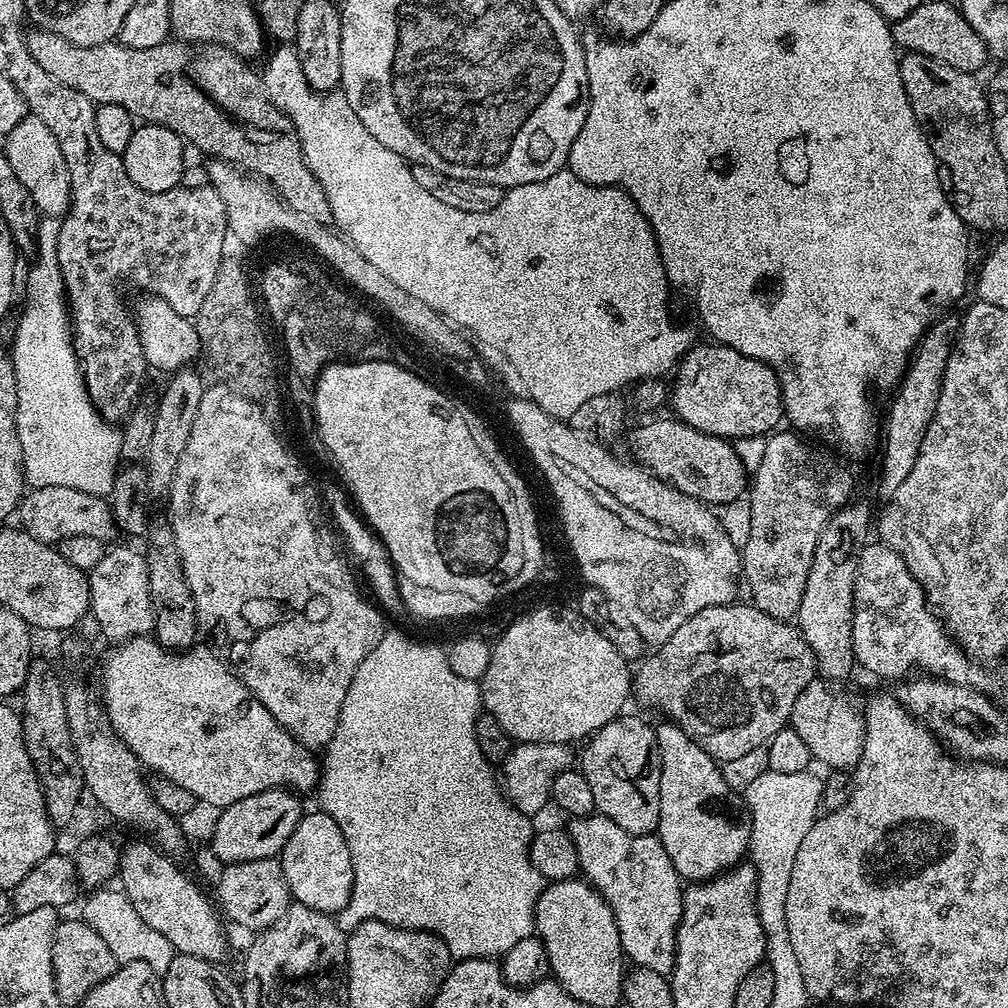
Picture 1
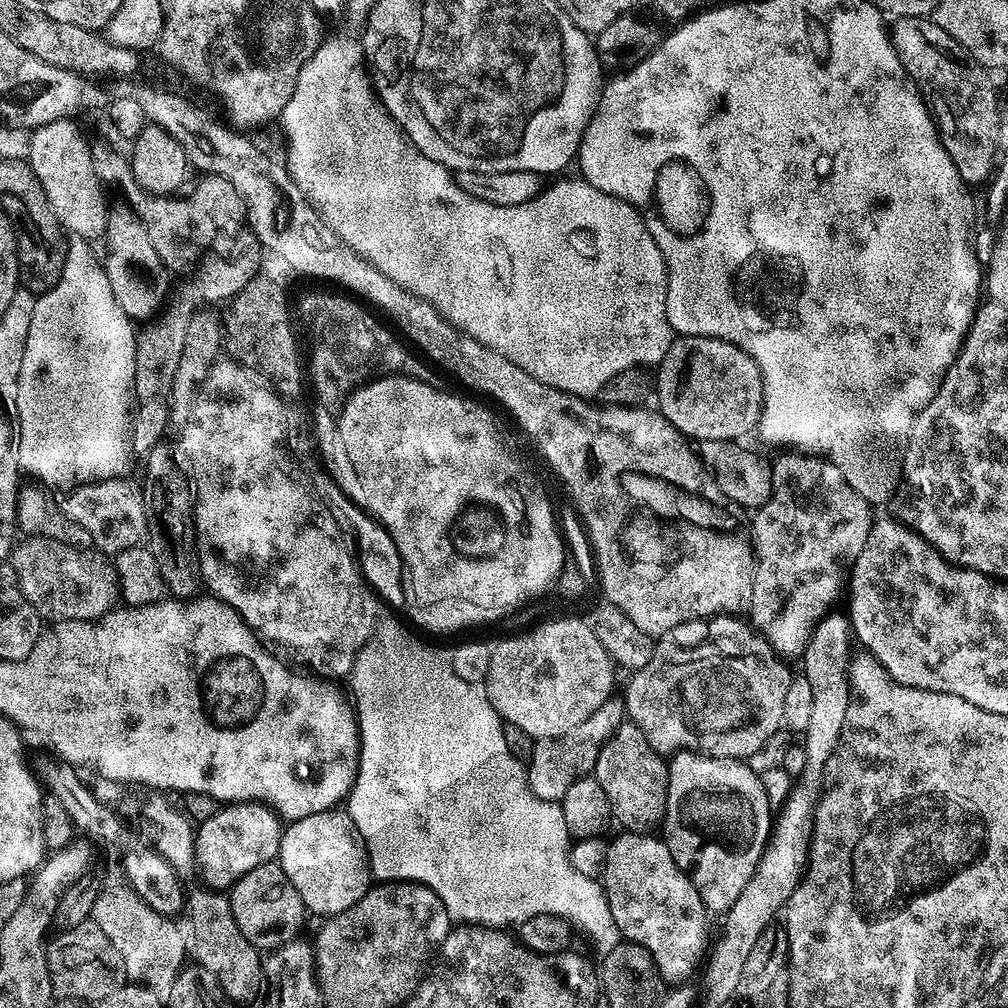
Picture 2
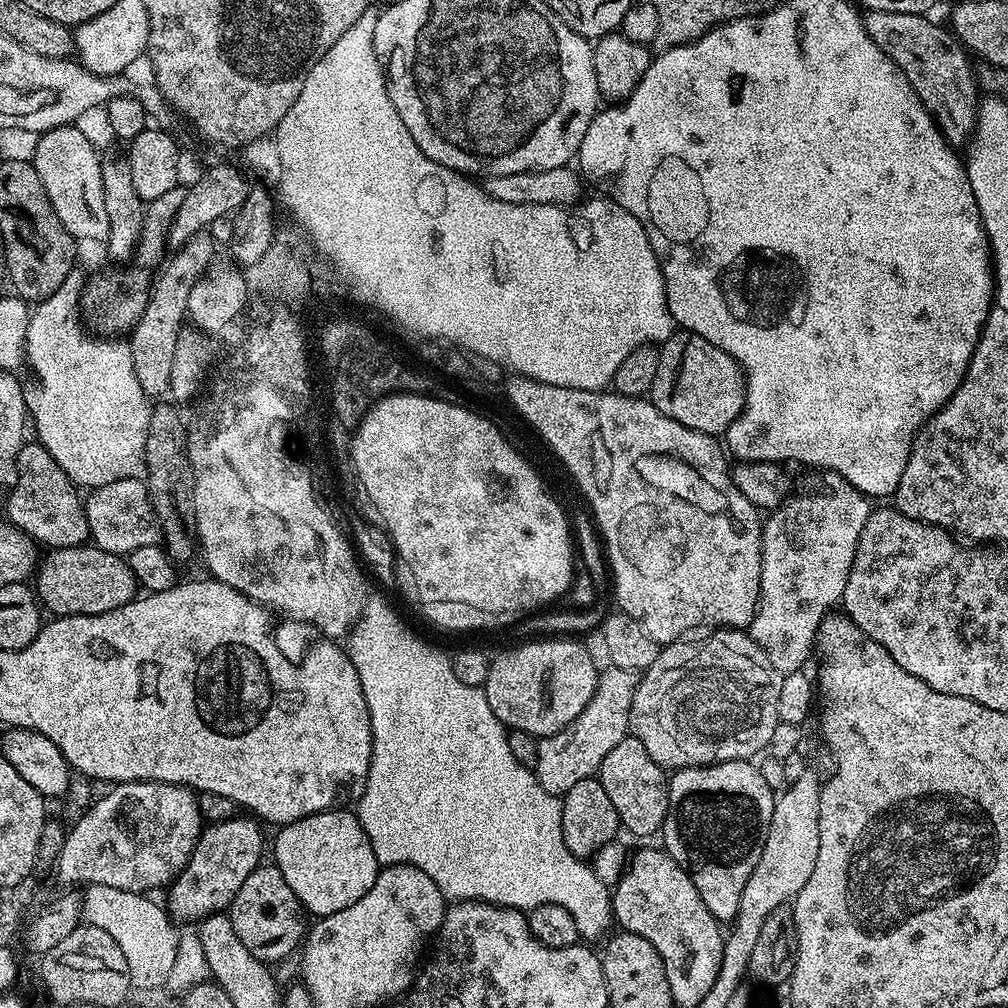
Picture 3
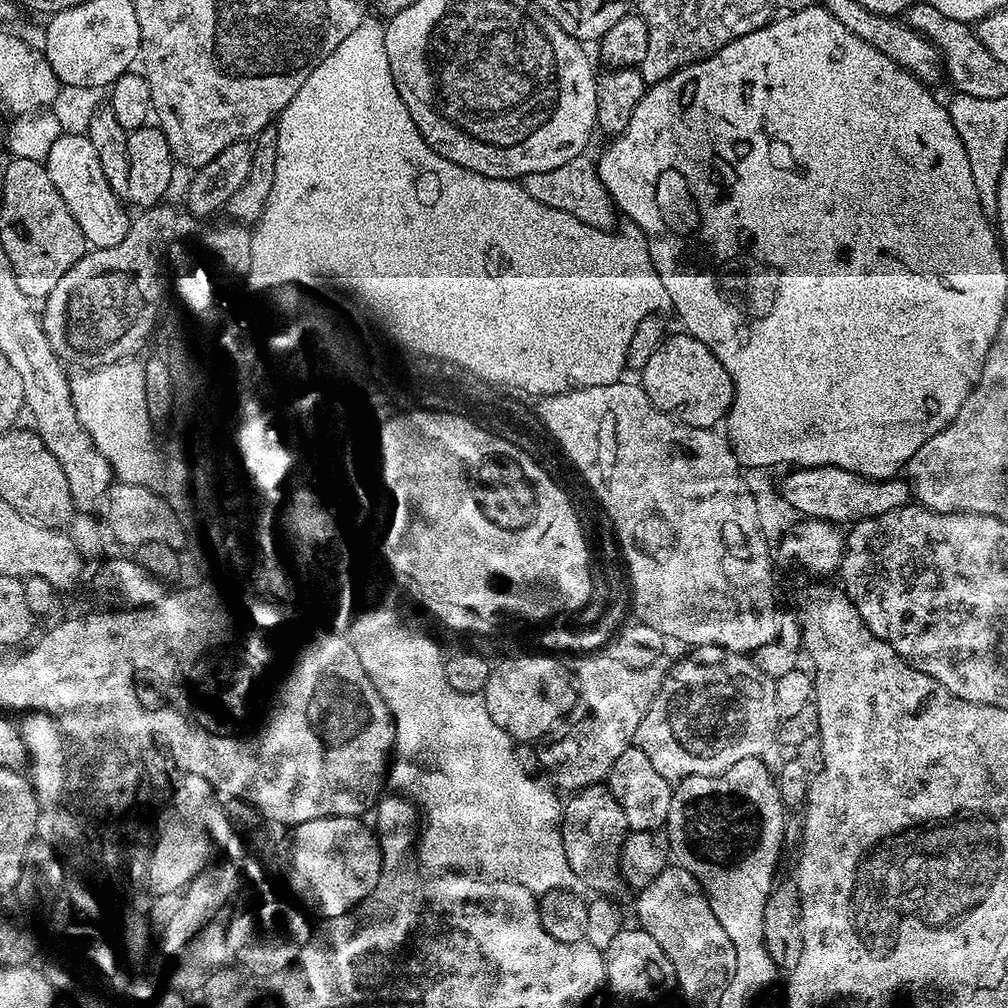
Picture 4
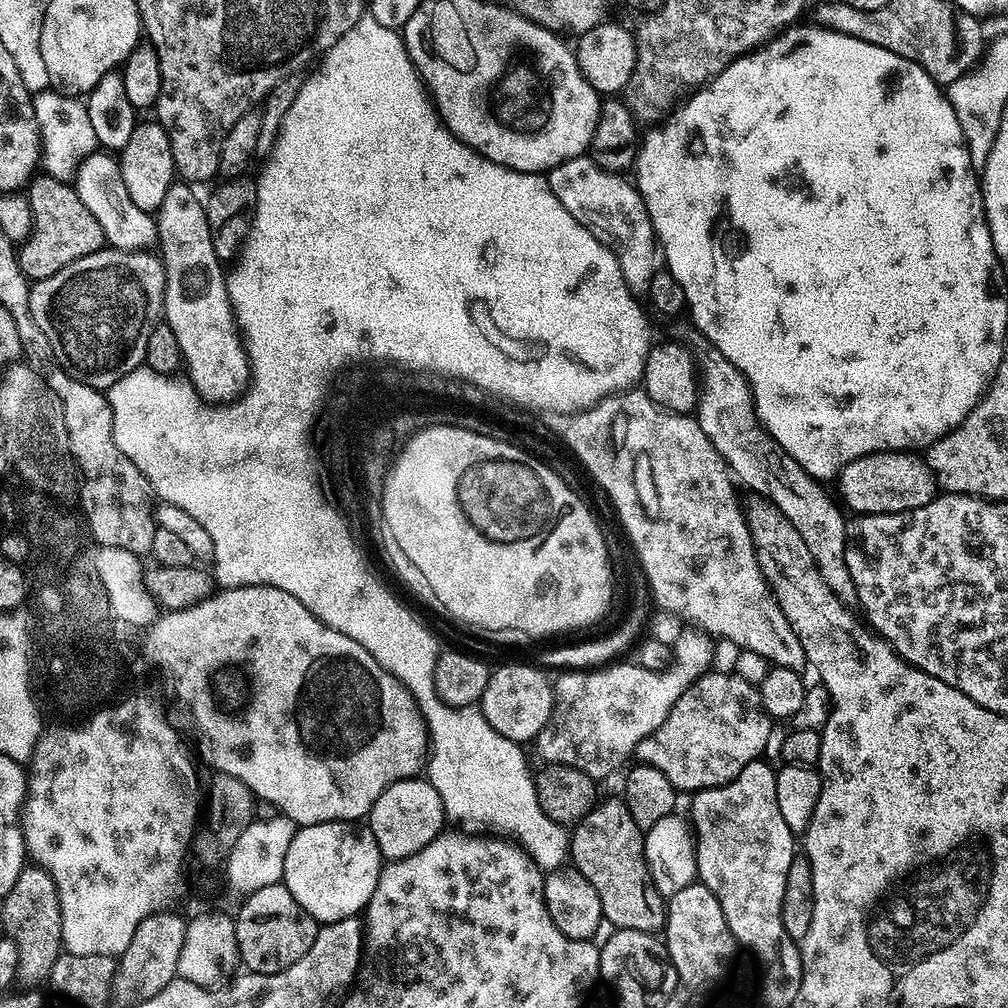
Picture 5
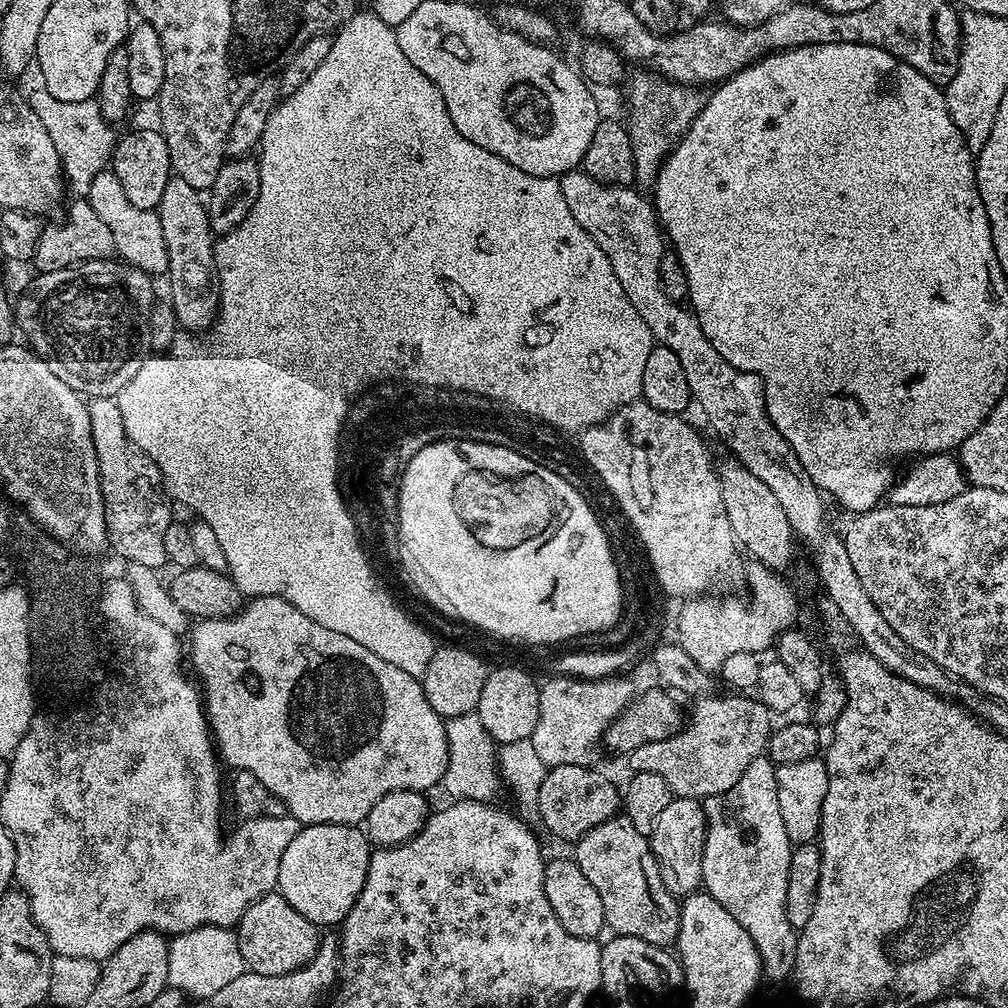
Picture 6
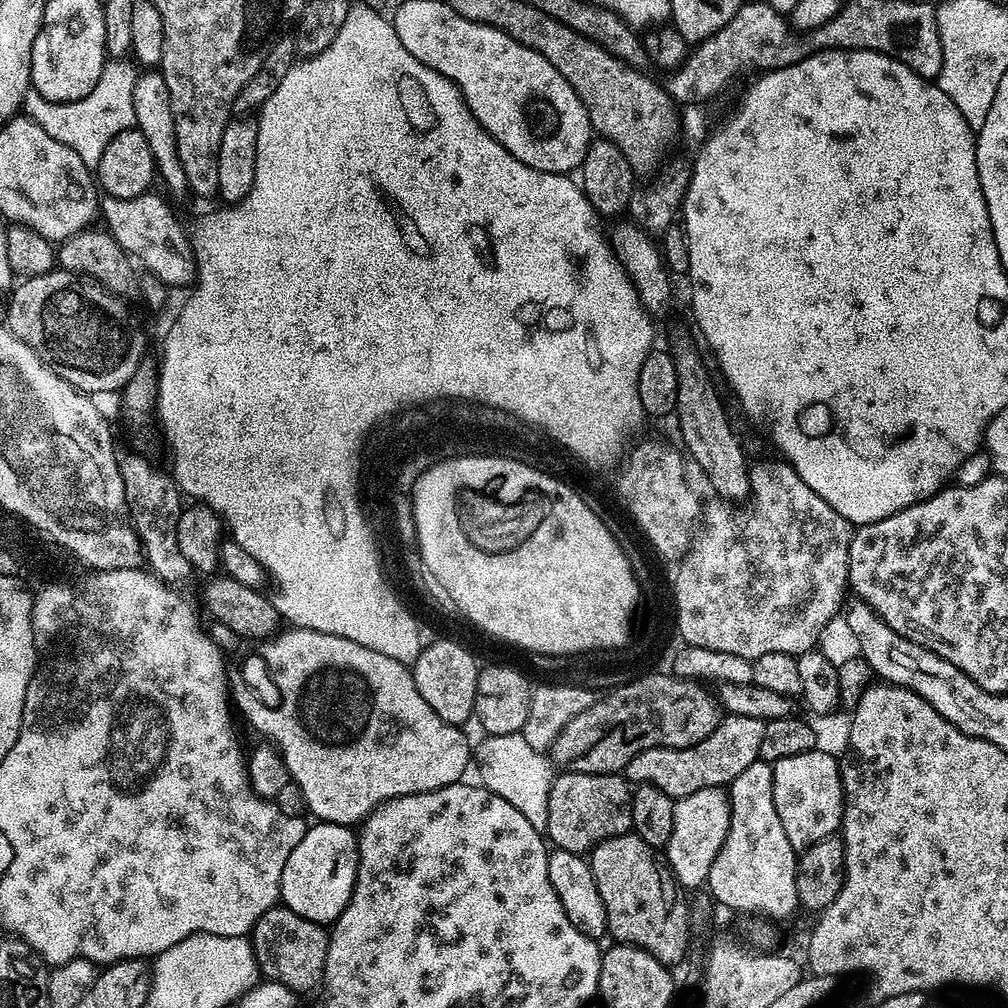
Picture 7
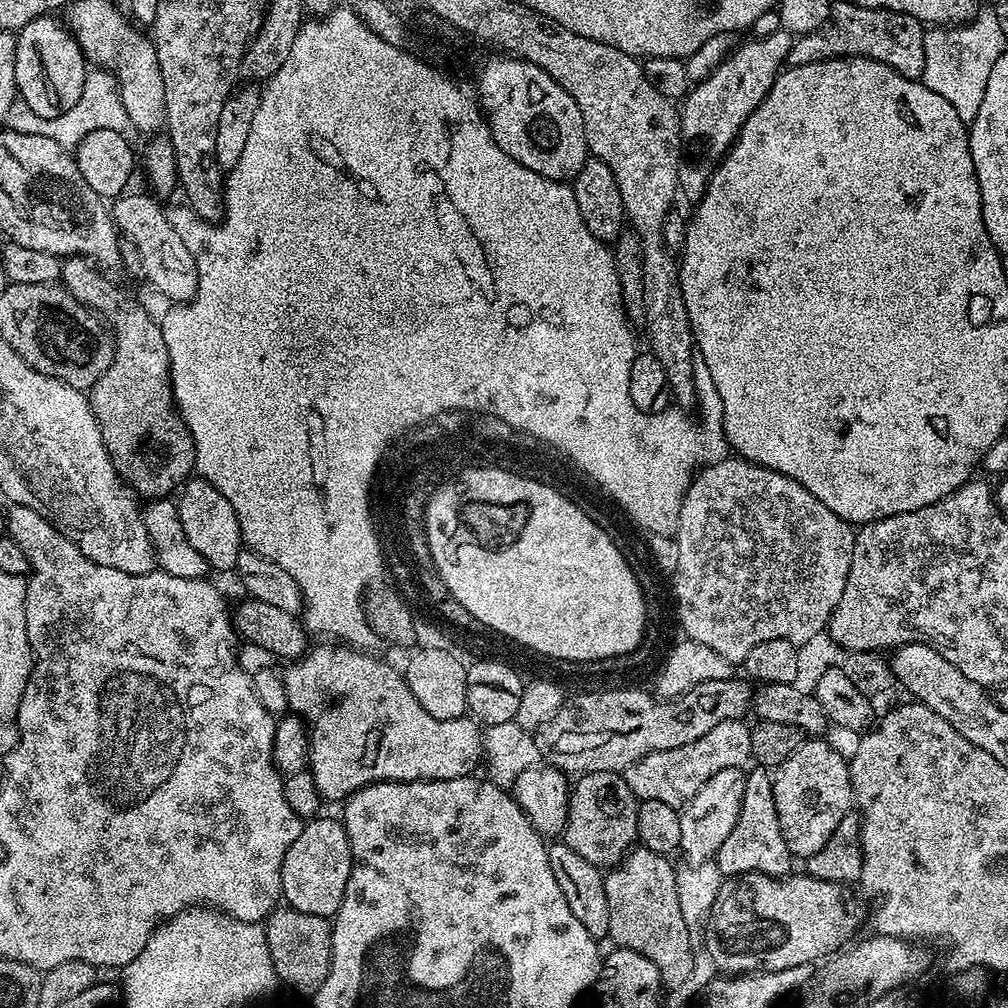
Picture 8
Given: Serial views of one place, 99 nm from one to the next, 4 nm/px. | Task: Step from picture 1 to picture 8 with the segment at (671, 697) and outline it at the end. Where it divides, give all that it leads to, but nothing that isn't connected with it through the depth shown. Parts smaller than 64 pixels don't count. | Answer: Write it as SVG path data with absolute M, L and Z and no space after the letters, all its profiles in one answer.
M744 720L722 722L722 726L714 726L710 734L702 734L698 742L690 742L674 750L646 754L646 758L624 769L624 781L630 786L637 801L666 802L666 806L683 809L702 790L702 786L706 786L706 782L718 774L718 770L744 768L752 760L752 728L746 725Z

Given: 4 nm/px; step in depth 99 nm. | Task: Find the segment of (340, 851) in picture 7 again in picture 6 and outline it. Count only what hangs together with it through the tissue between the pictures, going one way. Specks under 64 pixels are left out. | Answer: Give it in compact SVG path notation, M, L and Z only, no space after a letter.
M309 824L301 827L294 842L290 842L290 846L286 846L286 854L282 854L282 866L278 866L276 888L280 895L286 898L286 902L290 902L290 906L294 906L294 910L298 910L298 914L306 917L311 924L317 926L339 925L354 906L354 902L366 882L373 851L373 845L363 827L350 824Z

